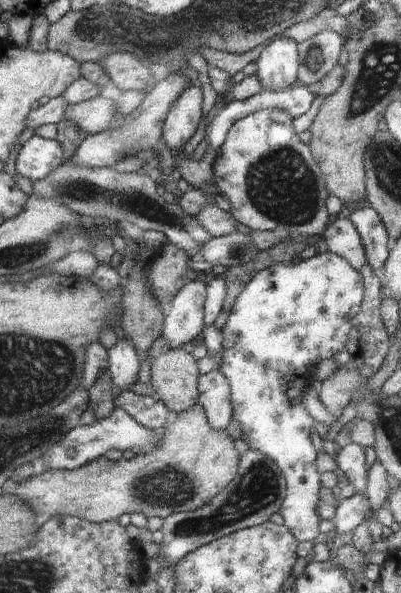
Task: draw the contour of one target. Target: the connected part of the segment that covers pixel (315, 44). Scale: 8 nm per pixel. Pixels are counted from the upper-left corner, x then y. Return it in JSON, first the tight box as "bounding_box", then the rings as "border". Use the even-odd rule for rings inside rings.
{"bounding_box":[300,30,344,88],"border":[[[323,30],[300,43],[300,79],[304,86],[315,88],[321,79],[338,65],[344,38],[331,30]]]}

